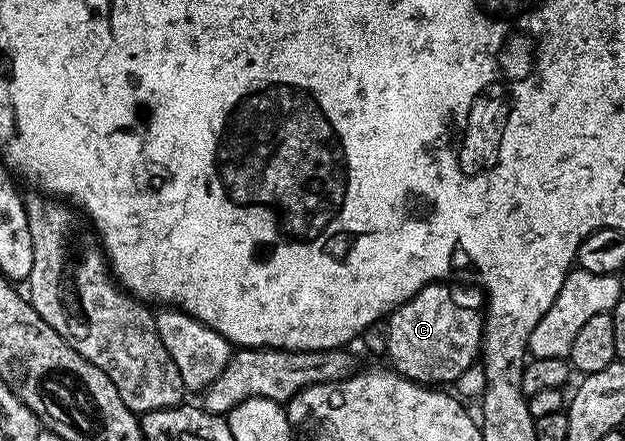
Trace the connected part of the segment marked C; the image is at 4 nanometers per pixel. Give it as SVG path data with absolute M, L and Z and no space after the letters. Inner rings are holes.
M434 283L423 287L387 318L388 364L408 381L426 387L449 387L463 371L479 361L481 339L485 336L482 290L451 286Z

